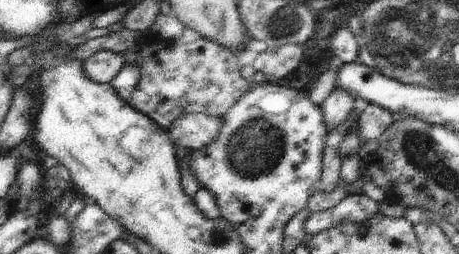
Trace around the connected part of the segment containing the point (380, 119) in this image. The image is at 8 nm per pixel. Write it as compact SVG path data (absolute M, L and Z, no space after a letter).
M367 105L367 109L359 113L359 119L357 119L359 141L361 141L359 149L363 149L367 141L375 141L389 125L395 123L395 117L399 119L399 115L393 115L379 105Z

